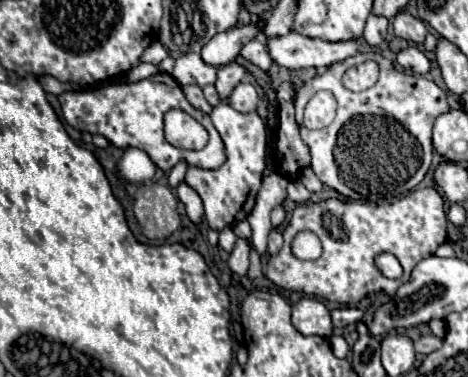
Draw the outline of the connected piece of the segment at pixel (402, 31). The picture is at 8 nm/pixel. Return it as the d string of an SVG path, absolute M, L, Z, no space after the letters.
M400 12L398 16L394 16L392 28L394 28L394 36L404 38L404 40L414 42L414 44L424 44L424 38L428 34L424 22L420 18L410 16L408 12Z

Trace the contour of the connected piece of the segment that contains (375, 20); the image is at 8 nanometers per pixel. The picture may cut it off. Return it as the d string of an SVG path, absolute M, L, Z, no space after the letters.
M370 16L366 22L366 30L364 30L364 40L370 46L380 46L386 38L386 30L388 30L388 20L382 16Z

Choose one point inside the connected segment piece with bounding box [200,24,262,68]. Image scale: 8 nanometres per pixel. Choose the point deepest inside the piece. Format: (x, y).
(224, 47)

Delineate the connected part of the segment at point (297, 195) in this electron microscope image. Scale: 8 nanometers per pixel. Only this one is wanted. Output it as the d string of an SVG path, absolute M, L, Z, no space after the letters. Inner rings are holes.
M294 180L288 184L288 198L296 204L304 204L310 200L310 192L304 188L304 184L300 180Z

